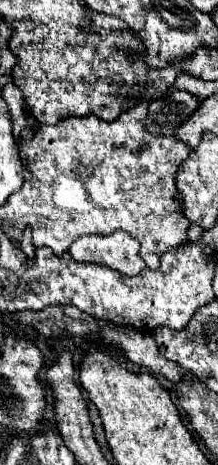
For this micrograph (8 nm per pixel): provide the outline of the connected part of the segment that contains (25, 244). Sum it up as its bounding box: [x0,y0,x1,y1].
[19,227,35,267]

